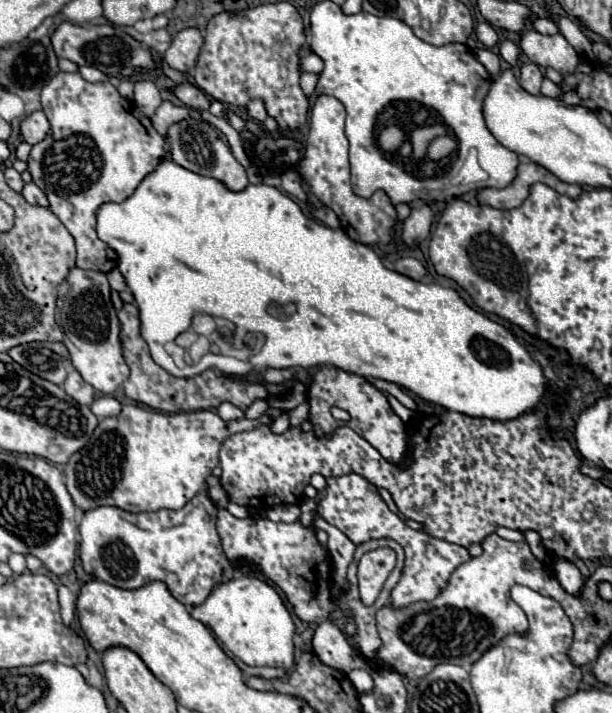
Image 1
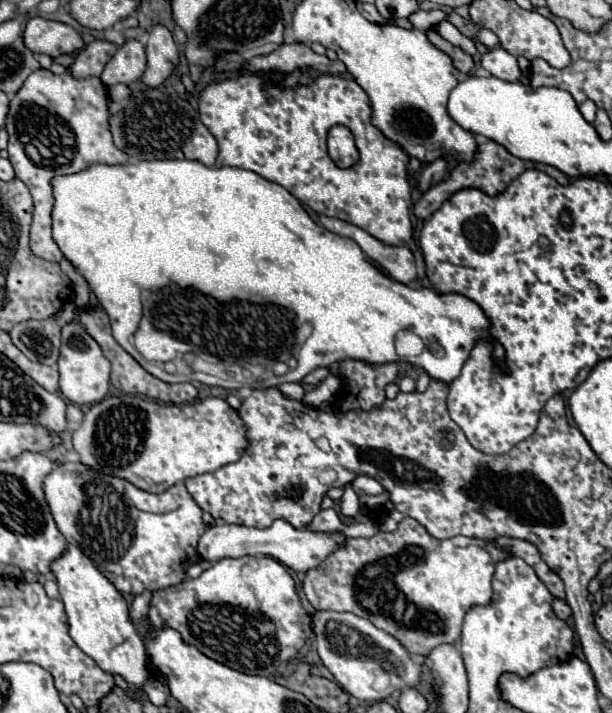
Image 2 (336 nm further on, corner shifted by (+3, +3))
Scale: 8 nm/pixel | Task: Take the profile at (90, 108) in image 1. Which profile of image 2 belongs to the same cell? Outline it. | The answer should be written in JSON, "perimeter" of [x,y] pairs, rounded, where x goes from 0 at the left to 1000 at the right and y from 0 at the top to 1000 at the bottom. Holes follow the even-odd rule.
{"perimeter":[[[57,98],[15,140],[15,157],[8,180],[15,188],[15,227],[25,236],[25,247],[47,264],[57,295],[51,314],[51,351],[57,359],[96,367],[100,351],[83,334],[83,295],[87,269],[83,252],[90,247],[129,241],[155,227],[204,230],[208,216],[188,208],[178,185],[175,123],[162,109],[123,112],[113,101],[90,107],[80,98]]]}

